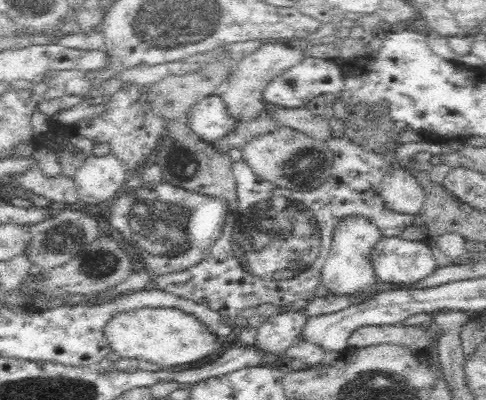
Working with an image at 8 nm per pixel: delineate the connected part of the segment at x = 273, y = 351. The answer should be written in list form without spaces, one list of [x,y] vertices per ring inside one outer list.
[[[303,309],[274,312],[266,322],[256,328],[255,348],[270,357],[276,357],[276,360],[280,359],[299,340],[308,319]]]

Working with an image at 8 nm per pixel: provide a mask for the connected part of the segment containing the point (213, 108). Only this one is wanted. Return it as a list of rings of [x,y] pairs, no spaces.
[[[212,95],[191,106],[187,124],[202,141],[210,143],[232,132],[238,120],[227,113],[220,96]]]

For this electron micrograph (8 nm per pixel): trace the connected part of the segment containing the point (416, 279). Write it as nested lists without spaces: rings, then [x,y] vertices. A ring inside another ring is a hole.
[[[400,236],[382,237],[370,259],[377,281],[388,285],[412,287],[431,276],[438,267],[428,240],[411,242]]]

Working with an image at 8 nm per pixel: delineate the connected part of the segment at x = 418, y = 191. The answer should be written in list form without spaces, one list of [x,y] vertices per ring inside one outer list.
[[[402,167],[392,168],[379,184],[384,206],[397,214],[417,216],[424,205],[424,189],[412,173]]]

